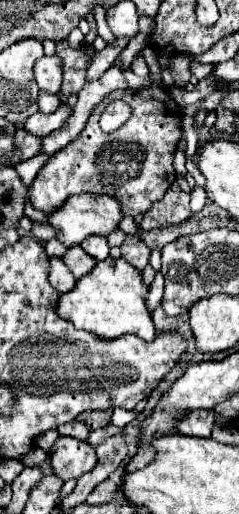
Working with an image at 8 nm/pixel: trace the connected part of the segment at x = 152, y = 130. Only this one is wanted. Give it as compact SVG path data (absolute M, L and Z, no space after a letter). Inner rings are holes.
M144 87L136 93L108 95L92 111L82 135L78 135L78 139L74 139L70 147L56 151L40 169L30 187L30 203L50 215L60 209L62 203L72 195L104 193L122 203L124 215L136 217L140 213L146 213L156 201L164 197L166 189L176 179L172 153L182 137L182 119L178 115L182 115L178 105L162 87ZM112 99L124 99L126 103L132 103L132 117L120 129L108 134L100 129L98 119Z

